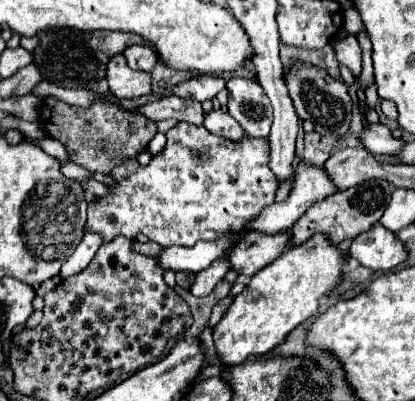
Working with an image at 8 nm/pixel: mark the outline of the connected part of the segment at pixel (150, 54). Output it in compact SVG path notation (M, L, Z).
M130 46L124 50L124 56L132 70L150 72L158 62L158 54L150 46Z

